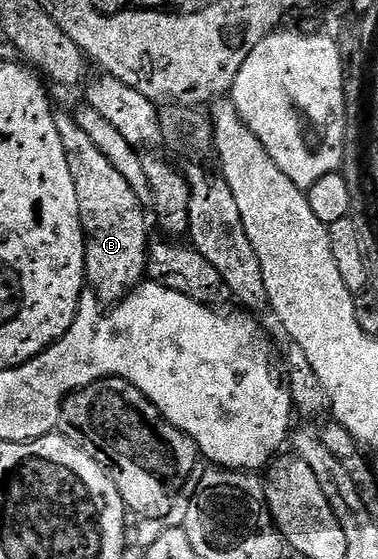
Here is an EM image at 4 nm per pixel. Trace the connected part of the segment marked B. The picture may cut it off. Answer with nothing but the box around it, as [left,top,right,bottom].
[52,109,150,305]

